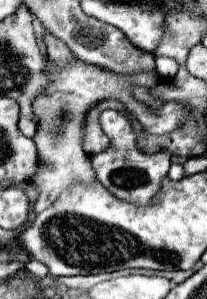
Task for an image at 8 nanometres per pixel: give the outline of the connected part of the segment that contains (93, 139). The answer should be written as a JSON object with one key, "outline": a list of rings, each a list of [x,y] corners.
{"outline":[[[103,99],[99,103],[95,103],[87,115],[85,115],[85,133],[87,133],[87,141],[83,141],[83,149],[85,153],[101,153],[103,149],[107,149],[109,141],[107,141],[107,135],[103,133],[101,125],[99,125],[99,115],[101,111],[105,109],[119,109],[123,111],[123,103],[121,101],[115,101],[115,99]]]}

